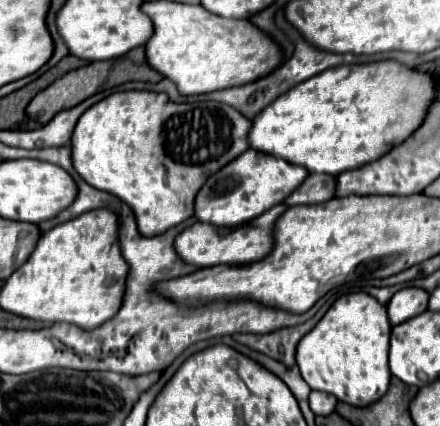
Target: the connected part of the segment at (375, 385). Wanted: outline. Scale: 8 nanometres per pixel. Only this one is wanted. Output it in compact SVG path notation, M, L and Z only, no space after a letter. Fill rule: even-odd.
M365 292L341 296L297 346L297 366L311 390L333 394L351 406L369 406L389 388L387 364L391 324L387 308Z

